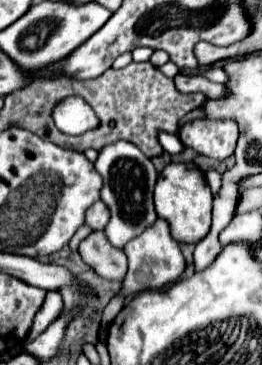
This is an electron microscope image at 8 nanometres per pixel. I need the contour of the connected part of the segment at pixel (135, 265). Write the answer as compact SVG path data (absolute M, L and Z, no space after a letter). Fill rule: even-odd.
M156 219L154 225L150 225L144 233L140 233L138 237L134 237L132 241L128 241L124 245L124 253L128 257L128 273L126 273L126 279L124 279L124 285L122 285L122 295L112 299L104 313L102 313L102 323L104 325L110 325L114 321L114 317L120 313L122 305L124 305L124 295L130 295L130 293L138 293L138 291L148 291L148 289L162 289L166 287L170 281L176 281L186 263L184 263L184 257L180 253L180 247L178 243L172 239L170 235L170 227L164 219Z

